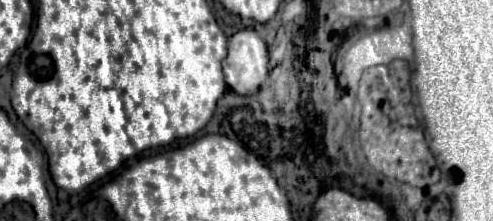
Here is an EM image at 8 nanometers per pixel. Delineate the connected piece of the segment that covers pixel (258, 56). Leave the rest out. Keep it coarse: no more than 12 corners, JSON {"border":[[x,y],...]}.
{"border":[[252,29],[228,39],[226,85],[246,97],[268,77],[266,43]]}

